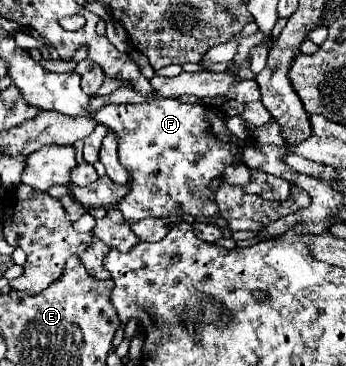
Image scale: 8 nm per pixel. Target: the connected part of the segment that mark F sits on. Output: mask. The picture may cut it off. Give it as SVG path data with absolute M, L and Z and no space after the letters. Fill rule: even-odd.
M159 99L141 105L107 105L93 115L119 137L119 163L129 171L129 193L119 201L119 211L127 223L137 223L147 217L191 215L191 217L217 217L215 181L221 181L225 167L243 163L245 141L227 129L229 115L221 109L181 103L179 99Z

